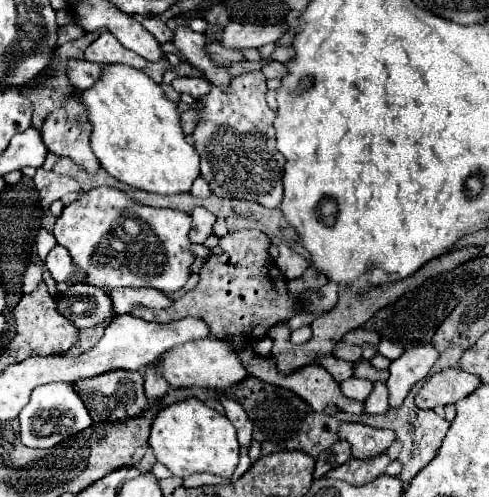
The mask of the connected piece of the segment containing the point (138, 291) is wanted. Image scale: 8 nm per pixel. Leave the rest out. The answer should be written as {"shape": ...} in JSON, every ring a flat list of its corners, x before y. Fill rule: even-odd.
{"shape":[[119,287,109,293,115,313,129,313,135,305,169,307,169,297,153,287]]}

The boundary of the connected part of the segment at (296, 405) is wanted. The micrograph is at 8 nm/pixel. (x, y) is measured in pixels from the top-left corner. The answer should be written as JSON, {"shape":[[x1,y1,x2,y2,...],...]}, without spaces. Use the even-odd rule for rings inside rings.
{"shape":[[247,377,227,391,229,391,229,399,239,401,247,411,249,419,253,421,253,439,257,439,259,443,265,443,265,441,281,443,295,437,295,433,301,429,301,423,309,411,309,405,293,391,283,391,283,387,265,383,257,377]]}

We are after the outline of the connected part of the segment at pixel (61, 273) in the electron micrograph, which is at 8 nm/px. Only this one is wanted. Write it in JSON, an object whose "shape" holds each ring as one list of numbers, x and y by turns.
{"shape":[[55,245,55,247,49,251,49,255,47,255,47,259,45,259,45,265,47,265,47,269,51,271,51,277,53,277,55,281,69,281,71,277,77,277,77,275,79,275,79,269,77,269,77,265,71,261,69,251,67,251,65,247,61,247,61,245]]}

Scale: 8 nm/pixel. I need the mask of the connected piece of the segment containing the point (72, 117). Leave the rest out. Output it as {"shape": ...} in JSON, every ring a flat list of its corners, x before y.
{"shape":[[69,101,69,109,57,109,45,119,41,139,49,151,71,157,89,171,99,169,99,161,89,147,89,121,85,121,85,109,77,101]]}

